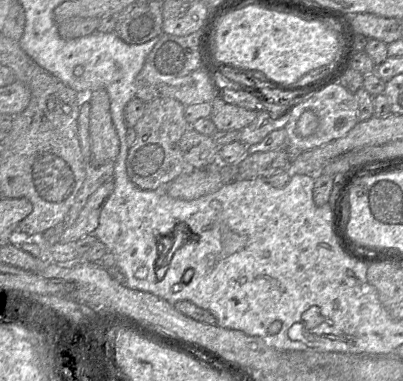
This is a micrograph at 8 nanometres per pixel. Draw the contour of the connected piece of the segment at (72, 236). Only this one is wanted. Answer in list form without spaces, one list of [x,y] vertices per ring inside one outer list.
[[[113,178],[102,184],[88,198],[76,221],[62,232],[57,241],[61,243],[76,242],[87,235],[93,234],[98,226],[100,213],[113,189]]]

